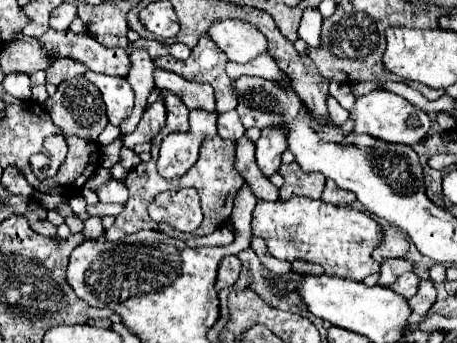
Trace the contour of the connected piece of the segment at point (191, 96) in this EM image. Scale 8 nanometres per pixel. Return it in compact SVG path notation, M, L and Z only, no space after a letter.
M156 69L154 79L156 79L156 87L176 93L186 103L188 109L202 109L202 111L208 111L208 113L216 113L214 91L212 91L210 85L190 83L190 81L176 77L174 73L164 71L164 69Z

